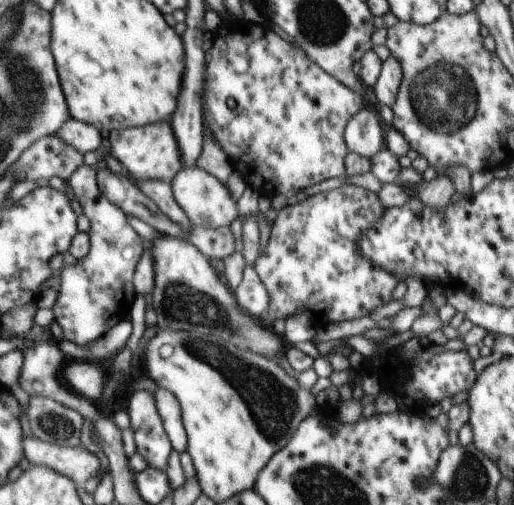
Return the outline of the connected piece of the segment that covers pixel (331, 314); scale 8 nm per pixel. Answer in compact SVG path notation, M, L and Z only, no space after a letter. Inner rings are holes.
M345 184L342 187L338 187L338 189L332 189L332 191L316 193L316 195L308 197L308 199L306 199L306 201L303 203L287 205L284 207L284 209L279 211L278 217L276 217L276 220L271 225L268 244L263 245L262 254L256 259L256 262L253 266L256 274L262 281L263 287L268 291L269 294L268 312L264 318L260 318L260 323L263 326L270 328L271 323L277 318L281 318L283 321L285 321L289 316L295 314L306 314L312 315L312 317L316 319L318 315L322 315L322 313L326 311L326 321L322 321L322 327L324 327L325 324L330 324L330 321L346 321L368 316L371 309L374 309L379 305L388 303L388 301L392 300L390 295L392 295L392 290L399 282L386 271L374 266L368 259L365 259L357 251L358 239L361 238L361 235L365 234L365 231L369 230L369 228L373 226L373 224L377 222L379 218L381 218L385 210L387 209L379 203L376 193L372 193L372 191L367 191L366 189L357 187L356 185Z

